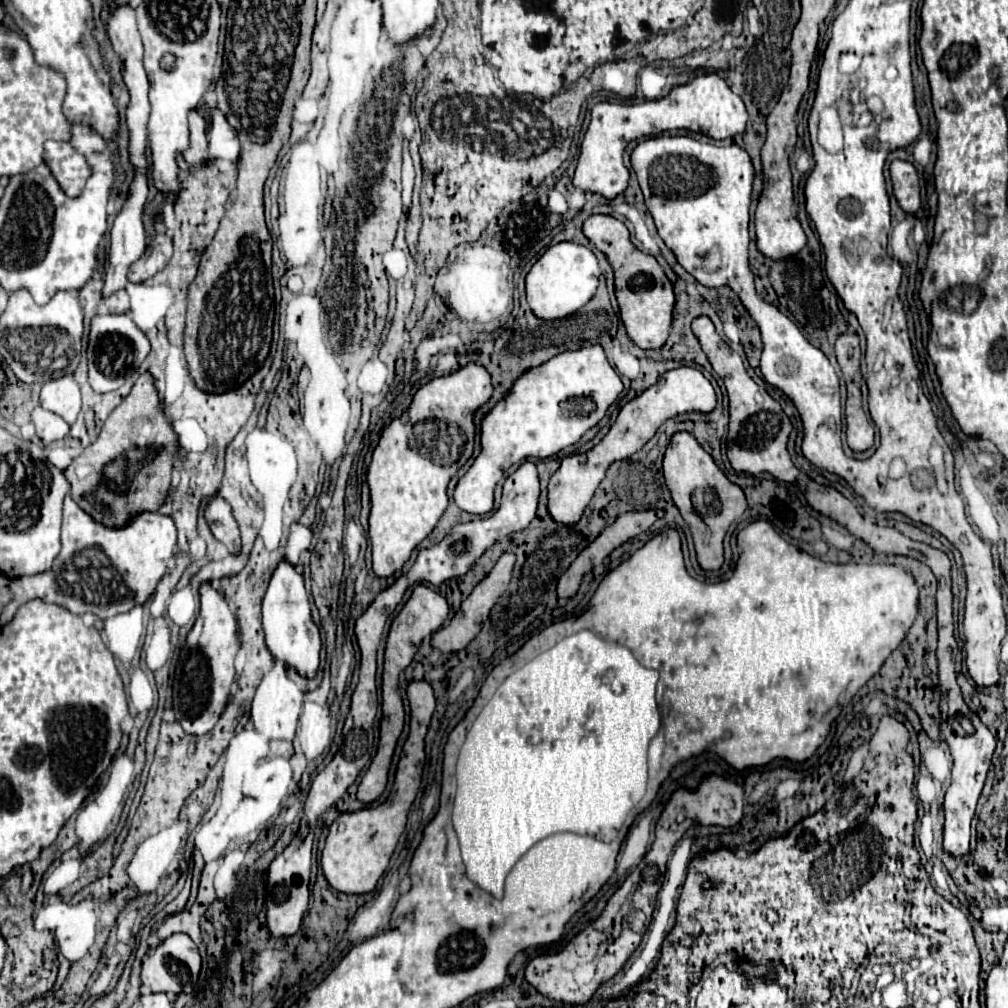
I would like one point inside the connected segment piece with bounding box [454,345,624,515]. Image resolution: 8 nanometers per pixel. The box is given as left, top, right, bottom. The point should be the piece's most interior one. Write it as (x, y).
(550, 407)

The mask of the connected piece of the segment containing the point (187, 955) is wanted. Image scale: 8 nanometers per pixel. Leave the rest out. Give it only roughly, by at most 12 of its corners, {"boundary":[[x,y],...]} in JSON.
{"boundary":[[172,935],[142,963],[154,993],[192,991],[202,957]]}

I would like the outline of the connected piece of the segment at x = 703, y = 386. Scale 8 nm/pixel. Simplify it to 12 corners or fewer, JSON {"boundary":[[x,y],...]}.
{"boundary":[[668,371],[628,401],[588,453],[566,457],[548,483],[554,521],[580,521],[606,469],[680,413],[710,413],[712,383]]}

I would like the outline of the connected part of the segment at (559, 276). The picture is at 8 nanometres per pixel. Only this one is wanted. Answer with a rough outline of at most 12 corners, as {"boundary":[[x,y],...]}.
{"boundary":[[578,243],[552,245],[526,277],[540,319],[562,319],[596,293],[600,265]]}

